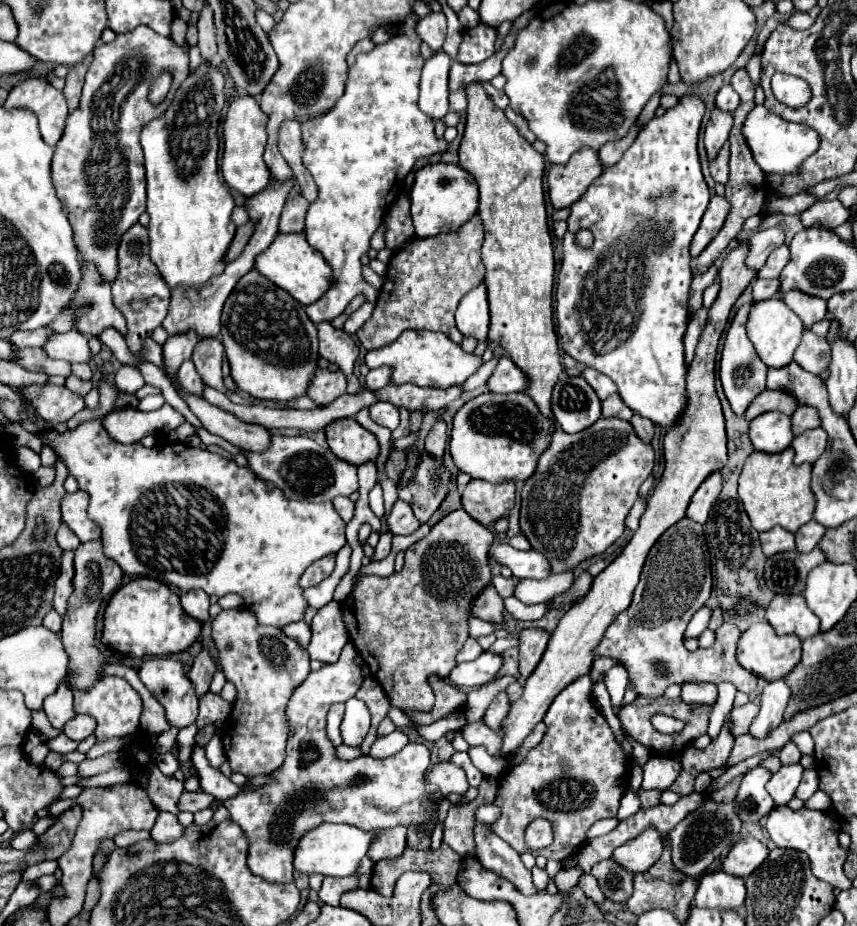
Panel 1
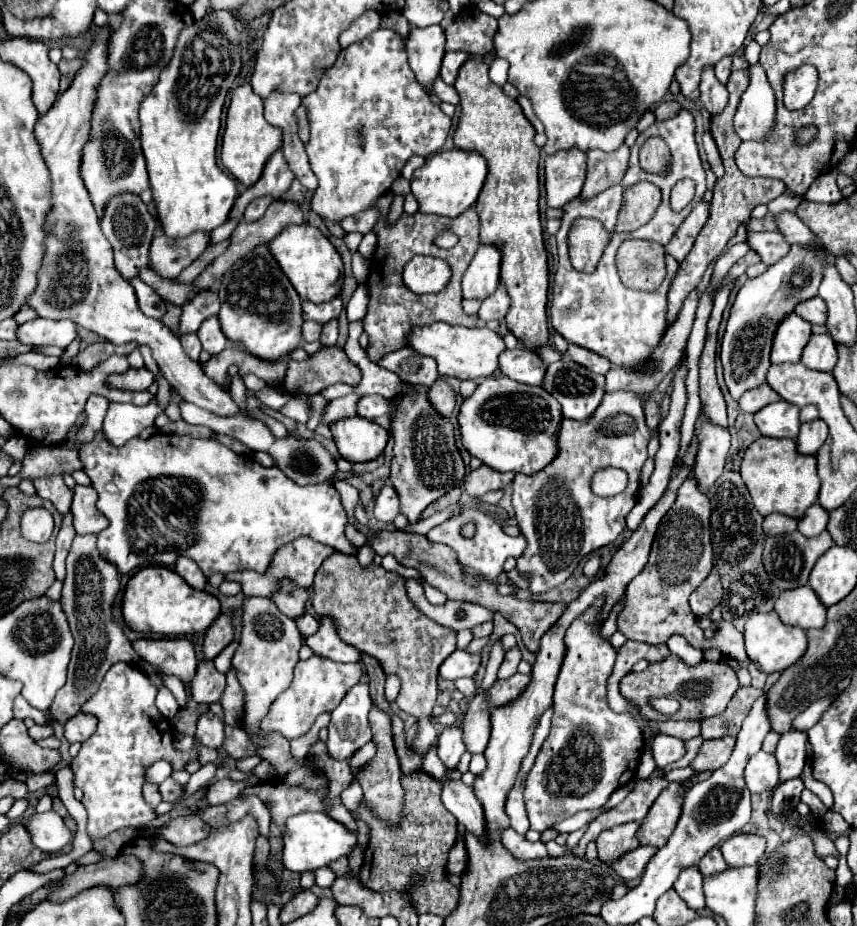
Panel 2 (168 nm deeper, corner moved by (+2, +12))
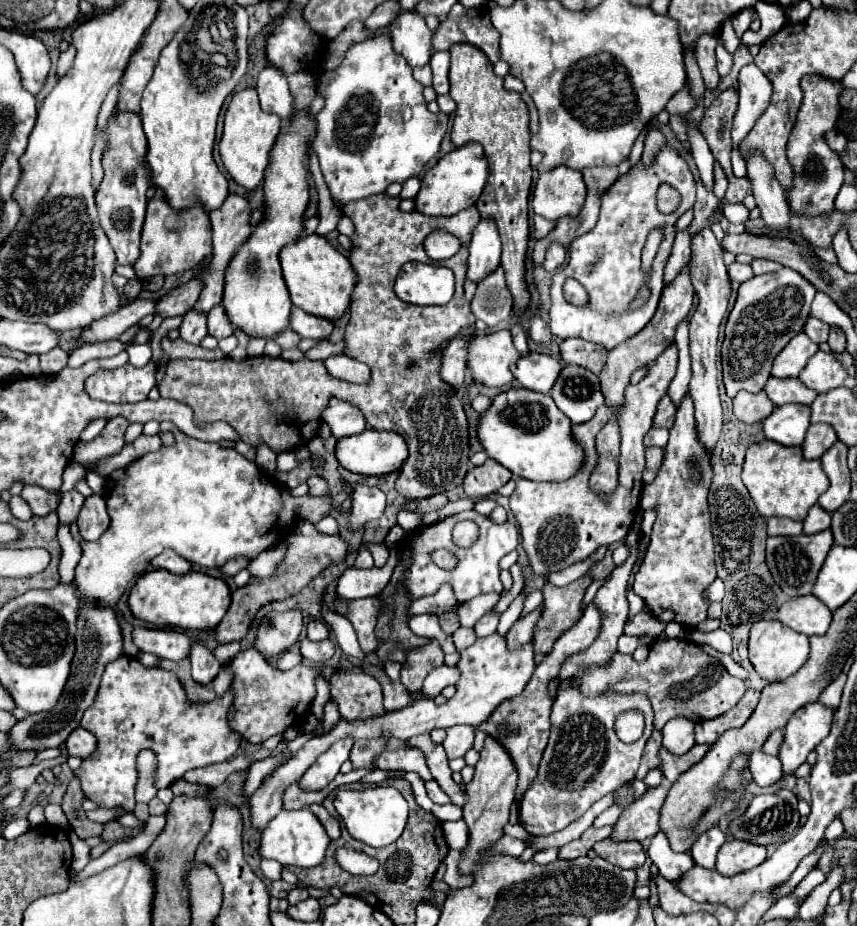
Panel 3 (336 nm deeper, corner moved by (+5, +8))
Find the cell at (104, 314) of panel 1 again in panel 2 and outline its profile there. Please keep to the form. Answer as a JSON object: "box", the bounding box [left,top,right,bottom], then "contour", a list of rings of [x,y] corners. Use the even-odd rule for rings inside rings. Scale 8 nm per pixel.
{"box":[27,31,239,417],"contour":[[[103,31],[107,33],[107,39],[95,39],[91,43],[85,55],[85,63],[73,77],[69,89],[65,89],[57,97],[57,103],[53,103],[51,109],[45,115],[41,115],[35,125],[35,137],[39,141],[41,155],[51,173],[53,205],[43,227],[47,229],[47,239],[43,267],[39,271],[39,287],[35,289],[35,295],[27,299],[27,305],[35,309],[39,317],[57,315],[47,319],[71,319],[79,327],[93,331],[111,343],[137,341],[139,345],[149,345],[167,381],[179,391],[179,395],[185,401],[213,411],[215,415],[233,417],[239,413],[239,407],[231,399],[231,395],[225,389],[221,389],[215,381],[211,381],[197,361],[187,359],[187,353],[183,353],[179,339],[171,335],[167,327],[163,327],[157,319],[143,315],[143,311],[139,309],[135,289],[127,279],[119,275],[119,271],[115,271],[111,243],[103,235],[99,227],[99,215],[91,203],[87,189],[83,187],[83,179],[79,175],[81,153],[89,141],[91,115],[97,103],[97,87],[103,75],[107,73],[107,49],[111,31]]]}

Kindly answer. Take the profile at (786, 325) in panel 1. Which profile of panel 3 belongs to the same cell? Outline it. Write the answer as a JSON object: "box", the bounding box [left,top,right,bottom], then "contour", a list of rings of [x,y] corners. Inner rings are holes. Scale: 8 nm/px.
{"box":[772,333,818,377],"contour":[[[806,333],[794,335],[790,343],[776,355],[776,363],[772,365],[774,377],[798,377],[798,373],[804,369],[806,361],[818,351],[818,345],[808,339]]]}

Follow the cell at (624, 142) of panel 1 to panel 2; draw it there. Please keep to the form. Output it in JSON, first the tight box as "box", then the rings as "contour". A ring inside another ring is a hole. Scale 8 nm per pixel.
{"box":[579,145,629,199],"contour":[[[627,145],[619,147],[613,153],[605,153],[599,149],[587,153],[587,181],[579,197],[591,199],[601,191],[609,189],[611,185],[617,185],[627,171],[627,161],[629,161]]]}

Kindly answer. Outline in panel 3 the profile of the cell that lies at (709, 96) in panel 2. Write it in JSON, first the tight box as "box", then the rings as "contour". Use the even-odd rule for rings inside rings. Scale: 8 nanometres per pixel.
{"box":[696,35,720,91],"contour":[[[702,35],[696,43],[696,61],[698,61],[706,89],[712,89],[712,91],[718,89],[718,83],[720,83],[714,49],[716,49],[716,39],[712,39],[710,35]]]}

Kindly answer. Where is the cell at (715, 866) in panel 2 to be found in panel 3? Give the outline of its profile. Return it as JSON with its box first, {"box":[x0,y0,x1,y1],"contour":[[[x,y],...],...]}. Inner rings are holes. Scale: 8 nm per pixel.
{"box":[690,827,726,869],"contour":[[[716,827],[716,831],[708,831],[708,835],[702,835],[690,849],[694,863],[700,867],[706,867],[706,869],[714,869],[716,853],[724,841],[726,841],[726,837],[718,827]]]}

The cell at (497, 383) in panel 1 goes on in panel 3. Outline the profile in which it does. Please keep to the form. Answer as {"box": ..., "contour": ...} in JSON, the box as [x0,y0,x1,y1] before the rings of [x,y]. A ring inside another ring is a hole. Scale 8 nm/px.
{"box":[510,353,562,393],"contour":[[[526,353],[512,365],[510,371],[522,387],[538,393],[548,393],[556,381],[556,375],[560,373],[560,367],[562,363],[550,355]]]}

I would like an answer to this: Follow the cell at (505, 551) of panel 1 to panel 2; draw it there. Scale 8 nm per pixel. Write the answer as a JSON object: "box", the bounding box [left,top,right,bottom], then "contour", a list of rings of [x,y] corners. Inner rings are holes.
{"box":[429,509,527,581],"contour":[[[465,509],[461,515],[445,521],[443,525],[435,527],[429,531],[429,541],[433,543],[445,543],[449,545],[455,553],[457,553],[457,561],[461,565],[461,569],[467,573],[467,575],[475,575],[475,577],[483,577],[487,581],[497,581],[499,573],[503,573],[503,563],[507,557],[521,557],[527,541],[523,535],[507,535],[503,533],[501,529],[501,523],[495,521],[493,517],[489,517],[487,513],[483,513],[481,509]],[[469,521],[475,521],[477,523],[477,535],[473,539],[463,539],[459,535],[459,527],[463,523],[469,523]]]}

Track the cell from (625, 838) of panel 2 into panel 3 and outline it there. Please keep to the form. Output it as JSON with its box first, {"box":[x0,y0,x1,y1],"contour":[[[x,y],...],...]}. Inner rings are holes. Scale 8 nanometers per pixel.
{"box":[610,781,670,841],"contour":[[[664,781],[658,787],[652,787],[638,803],[632,803],[624,809],[614,831],[610,835],[612,841],[644,841],[646,837],[654,837],[658,833],[658,811],[664,803],[670,785]]]}

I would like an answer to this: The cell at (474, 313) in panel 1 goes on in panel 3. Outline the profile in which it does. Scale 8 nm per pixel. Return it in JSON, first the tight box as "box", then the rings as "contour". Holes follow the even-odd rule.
{"box":[466,221,502,283],"contour":[[[480,221],[470,241],[466,279],[472,283],[480,283],[482,279],[486,279],[500,267],[500,255],[502,243],[496,227],[492,227],[492,223],[488,221]]]}

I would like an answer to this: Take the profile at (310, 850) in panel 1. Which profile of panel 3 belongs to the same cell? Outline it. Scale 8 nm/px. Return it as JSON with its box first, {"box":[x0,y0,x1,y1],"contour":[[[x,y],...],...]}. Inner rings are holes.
{"box":[260,809,330,869],"contour":[[[300,809],[300,811],[280,811],[268,827],[262,831],[262,845],[260,845],[260,855],[268,859],[276,859],[280,865],[294,865],[298,869],[310,869],[318,867],[324,857],[326,849],[330,845],[330,837],[322,823],[316,819],[316,815],[310,809]]]}

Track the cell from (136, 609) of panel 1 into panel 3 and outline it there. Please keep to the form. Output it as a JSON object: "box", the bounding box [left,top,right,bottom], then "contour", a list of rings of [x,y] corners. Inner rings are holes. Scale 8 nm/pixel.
{"box":[128,569,230,631],"contour":[[[164,569],[146,571],[130,591],[128,607],[132,615],[156,629],[176,627],[184,631],[214,629],[230,605],[230,591],[222,579],[192,571],[192,575],[174,575]]]}

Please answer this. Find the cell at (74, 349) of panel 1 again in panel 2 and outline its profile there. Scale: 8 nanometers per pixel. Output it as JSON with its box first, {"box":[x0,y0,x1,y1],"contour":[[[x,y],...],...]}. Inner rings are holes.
{"box":[17,319,77,349],"contour":[[[33,319],[19,325],[17,339],[27,345],[55,345],[65,349],[77,337],[75,323],[69,319],[53,321],[53,319]]]}

